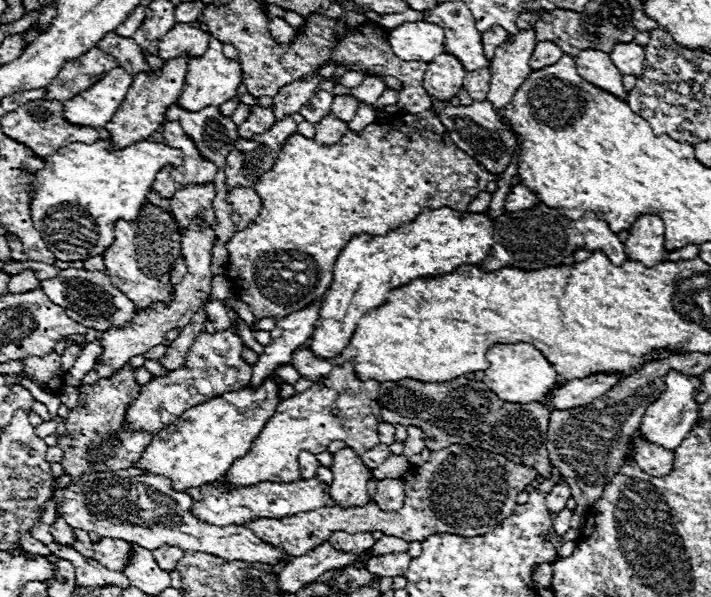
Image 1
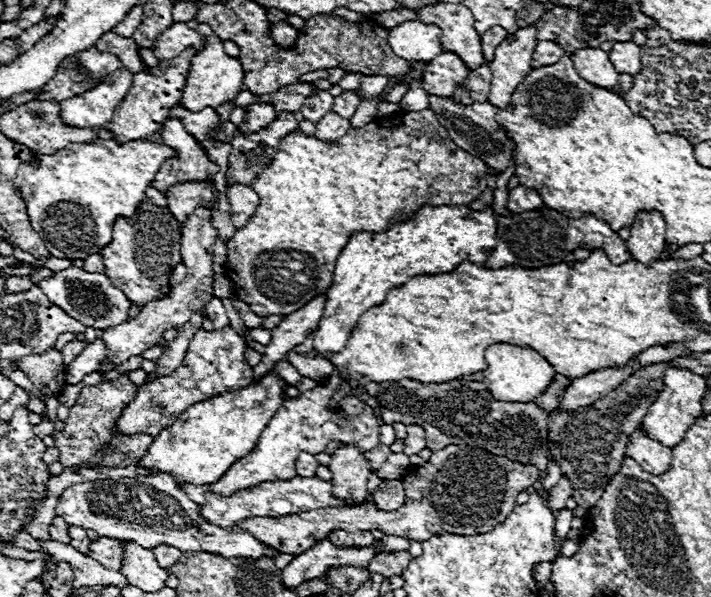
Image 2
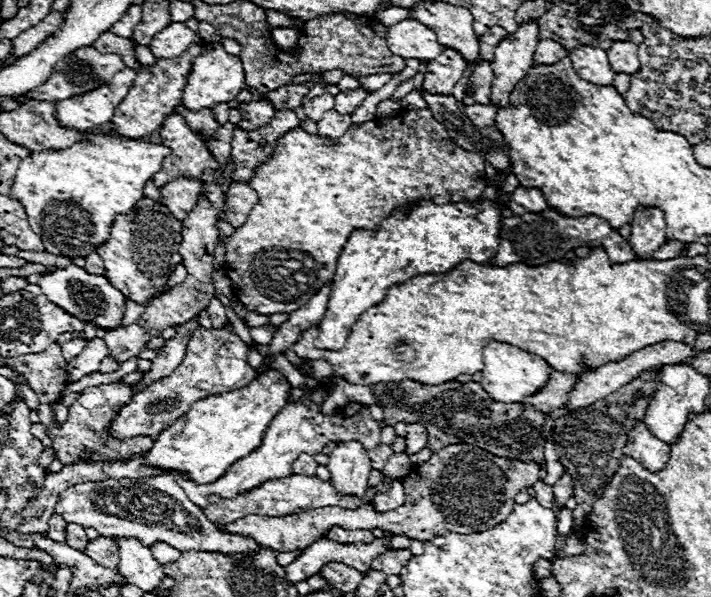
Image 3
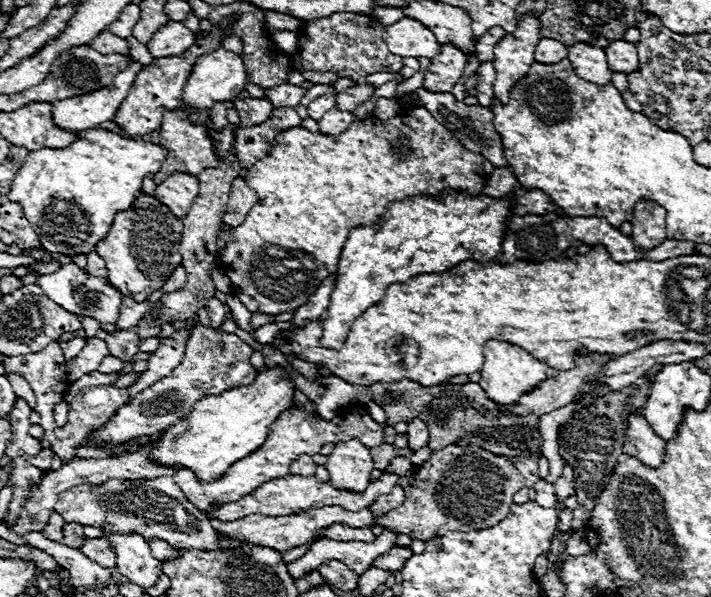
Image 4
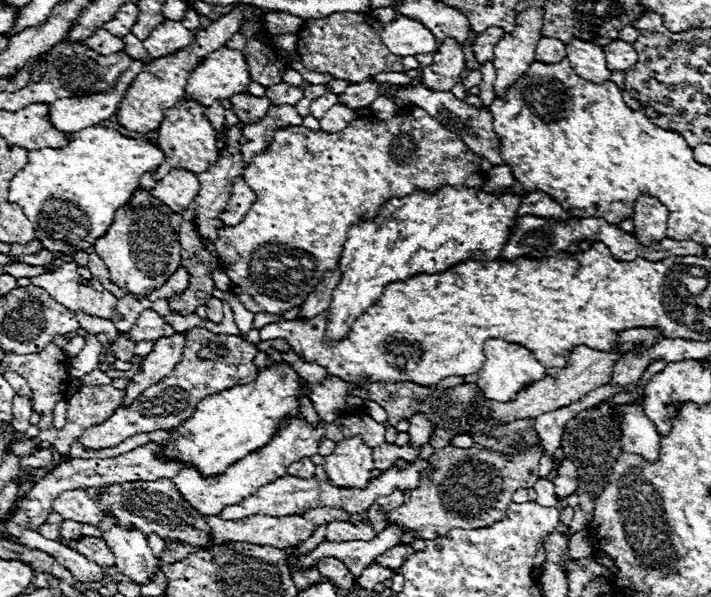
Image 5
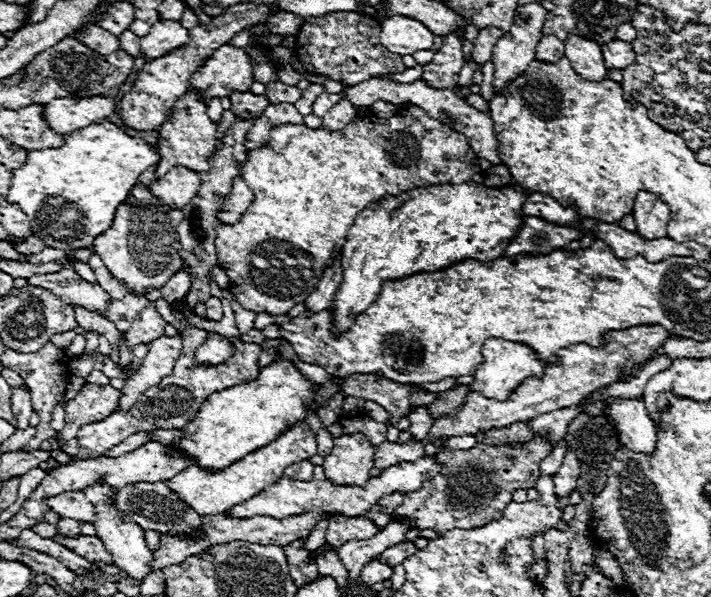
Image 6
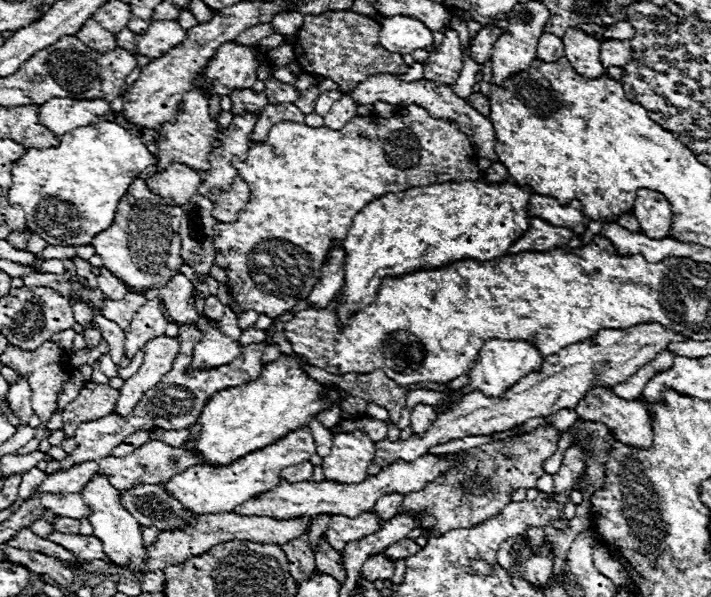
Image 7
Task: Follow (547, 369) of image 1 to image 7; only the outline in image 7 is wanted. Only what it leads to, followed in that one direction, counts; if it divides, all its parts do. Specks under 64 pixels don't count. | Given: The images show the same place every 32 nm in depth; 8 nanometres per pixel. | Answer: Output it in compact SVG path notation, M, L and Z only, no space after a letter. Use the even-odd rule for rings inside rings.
M492 338L488 340L482 350L478 352L476 364L470 372L466 372L466 376L470 378L470 382L466 386L462 386L462 394L466 396L472 390L480 390L486 396L502 396L506 388L510 388L512 384L516 384L516 380L520 380L522 376L526 376L532 370L538 370L542 364L542 356L536 350L536 346L532 342L524 342L524 340L498 340Z

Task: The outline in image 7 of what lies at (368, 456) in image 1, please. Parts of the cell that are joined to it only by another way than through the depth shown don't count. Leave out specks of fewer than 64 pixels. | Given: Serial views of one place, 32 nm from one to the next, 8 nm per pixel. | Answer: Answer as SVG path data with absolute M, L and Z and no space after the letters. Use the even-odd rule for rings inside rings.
M638 324L623 330L600 330L594 342L584 340L580 344L570 344L568 348L562 348L556 356L544 358L540 372L530 372L528 376L524 376L524 380L516 382L514 388L508 388L508 392L504 392L502 398L484 396L482 392L474 390L466 394L460 400L460 404L454 404L448 412L442 412L424 434L412 434L408 440L396 442L390 442L388 438L380 440L376 444L372 460L382 468L396 460L410 462L428 454L428 448L436 444L446 444L450 440L466 436L488 436L504 432L530 418L550 416L552 412L558 412L562 408L574 408L588 388L594 386L612 388L616 384L626 382L632 374L636 374L636 370L640 370L644 364L654 360L664 348L668 348L670 342L680 340L688 338L676 336L676 332L668 332L660 324Z

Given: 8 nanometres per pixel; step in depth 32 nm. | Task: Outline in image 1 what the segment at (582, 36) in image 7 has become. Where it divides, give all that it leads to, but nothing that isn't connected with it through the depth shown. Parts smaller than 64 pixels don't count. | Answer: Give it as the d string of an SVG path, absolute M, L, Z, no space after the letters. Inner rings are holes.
M588 50L580 52L580 56L574 58L576 68L584 80L596 84L598 88L606 88L606 92L614 92L618 98L626 98L626 90L622 86L622 74L612 64L610 56L600 50Z

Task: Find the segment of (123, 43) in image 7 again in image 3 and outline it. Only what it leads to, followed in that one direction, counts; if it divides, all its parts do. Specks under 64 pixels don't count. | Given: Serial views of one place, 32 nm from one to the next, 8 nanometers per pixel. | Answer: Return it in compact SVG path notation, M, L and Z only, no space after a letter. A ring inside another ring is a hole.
M136 44L134 52L136 52L136 60L138 60L142 66L150 66L150 64L154 64L154 62L156 62L156 58L152 56L152 52L148 52L148 46Z

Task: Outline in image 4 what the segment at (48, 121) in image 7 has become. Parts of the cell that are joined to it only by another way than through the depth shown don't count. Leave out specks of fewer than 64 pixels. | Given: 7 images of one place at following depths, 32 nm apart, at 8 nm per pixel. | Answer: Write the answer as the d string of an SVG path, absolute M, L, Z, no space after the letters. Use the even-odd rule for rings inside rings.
M138 62L130 64L124 72L120 72L114 80L114 84L110 88L102 88L96 92L90 92L88 96L74 96L74 98L64 98L64 100L56 100L52 106L52 120L56 120L58 128L64 128L66 132L78 132L78 130L86 130L86 128L94 128L102 122L108 122L114 118L120 102L126 98L136 74L142 70L142 66Z

